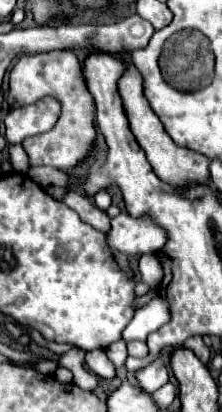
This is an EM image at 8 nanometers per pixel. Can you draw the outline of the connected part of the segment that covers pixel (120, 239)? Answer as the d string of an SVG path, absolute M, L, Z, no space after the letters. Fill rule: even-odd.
M119 214L117 218L111 220L111 230L107 232L107 246L111 256L115 254L151 254L159 248L163 248L163 244L167 242L167 236L163 234L163 230L159 226L155 226L153 222L145 220L135 220L129 214Z

